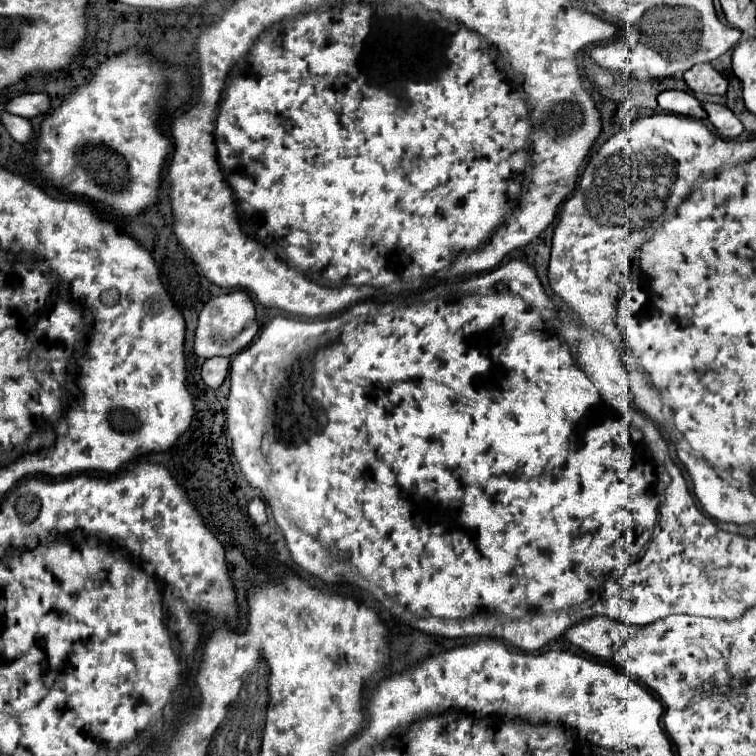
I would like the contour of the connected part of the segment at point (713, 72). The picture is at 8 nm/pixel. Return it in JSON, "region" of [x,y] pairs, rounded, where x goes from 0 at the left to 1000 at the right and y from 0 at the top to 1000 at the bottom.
{"region":[[[925,83],[906,94],[906,110],[917,123],[956,126],[962,120],[962,104],[940,83]]]}

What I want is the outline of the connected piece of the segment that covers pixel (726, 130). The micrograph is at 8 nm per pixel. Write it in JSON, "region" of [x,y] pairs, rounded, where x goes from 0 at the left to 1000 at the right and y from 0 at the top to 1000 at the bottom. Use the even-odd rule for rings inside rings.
{"region":[[[933,136],[930,144],[935,147],[935,155],[938,155],[940,165],[948,171],[948,176],[954,181],[975,181],[975,179],[980,179],[983,165],[964,142],[951,139],[951,136]]]}

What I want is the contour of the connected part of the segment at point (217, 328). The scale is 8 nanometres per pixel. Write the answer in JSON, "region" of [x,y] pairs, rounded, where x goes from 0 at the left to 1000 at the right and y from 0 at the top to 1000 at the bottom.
{"region":[[[308,385],[290,393],[282,393],[276,401],[271,401],[269,411],[263,414],[263,430],[258,440],[258,470],[276,475],[284,470],[306,472],[324,462],[332,448],[340,443],[343,430],[337,425],[337,403],[329,396],[324,385]]]}

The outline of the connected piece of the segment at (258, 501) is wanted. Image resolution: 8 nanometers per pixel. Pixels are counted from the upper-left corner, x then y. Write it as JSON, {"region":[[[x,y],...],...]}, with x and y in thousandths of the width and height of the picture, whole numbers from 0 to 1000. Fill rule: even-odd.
{"region":[[[337,657],[332,665],[329,665],[329,684],[345,694],[353,689],[353,681],[351,681],[351,663],[345,657]]]}

